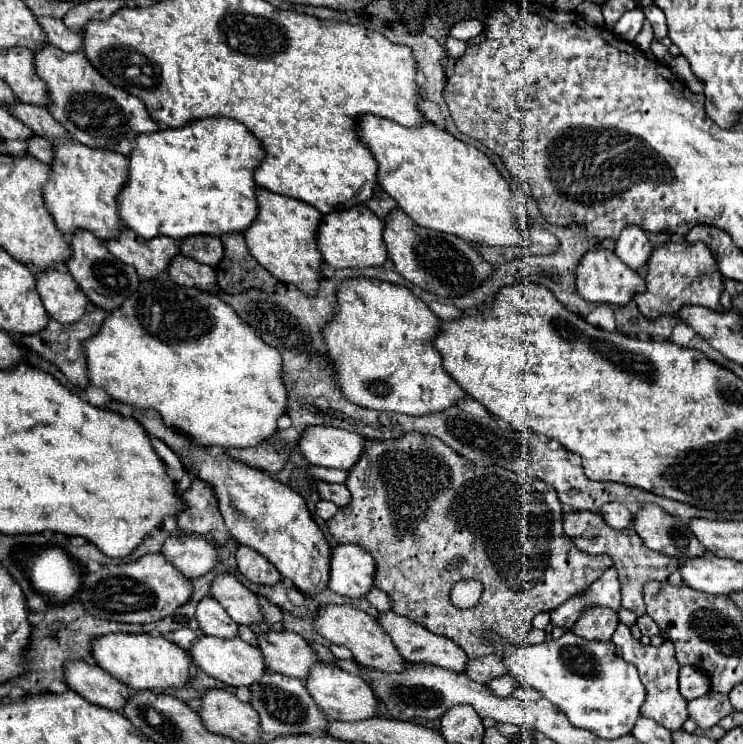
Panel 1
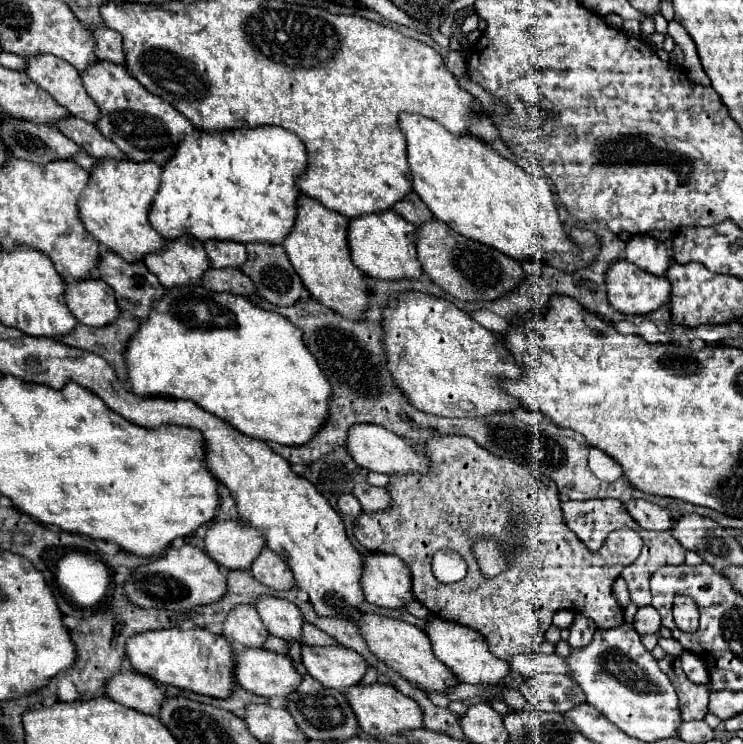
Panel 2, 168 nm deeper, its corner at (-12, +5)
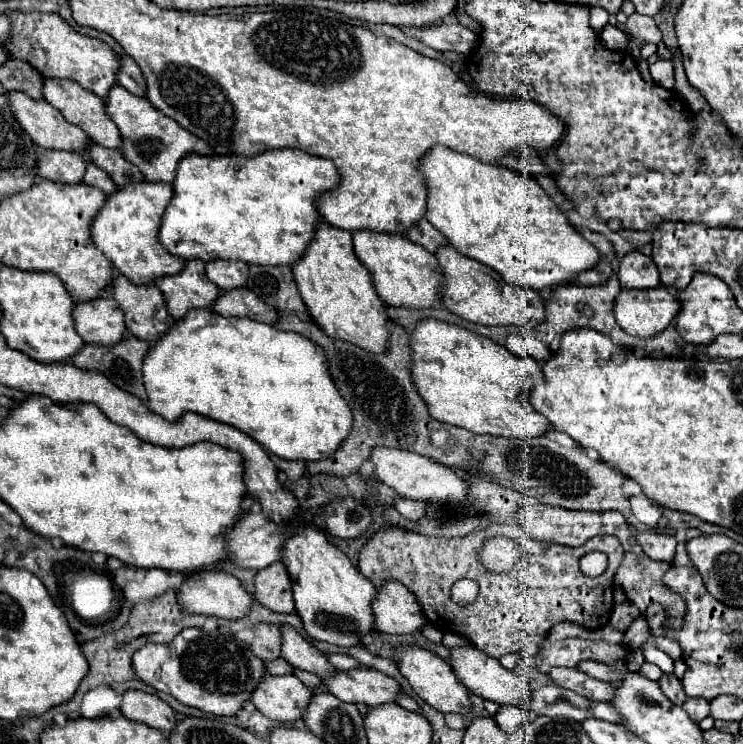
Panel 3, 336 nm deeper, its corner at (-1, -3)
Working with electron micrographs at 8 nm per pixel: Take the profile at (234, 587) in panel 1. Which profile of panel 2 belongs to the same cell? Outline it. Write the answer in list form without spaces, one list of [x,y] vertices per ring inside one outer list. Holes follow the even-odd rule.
[[[264,596],[258,600],[256,610],[266,624],[272,636],[278,636],[286,642],[300,642],[302,644],[302,624],[304,618],[296,604],[272,596]]]

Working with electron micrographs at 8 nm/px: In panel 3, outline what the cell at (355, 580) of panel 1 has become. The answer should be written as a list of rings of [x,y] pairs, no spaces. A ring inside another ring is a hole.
[[[387,580],[381,588],[377,588],[371,610],[375,618],[375,628],[379,632],[409,634],[417,632],[427,622],[413,594],[397,580]]]

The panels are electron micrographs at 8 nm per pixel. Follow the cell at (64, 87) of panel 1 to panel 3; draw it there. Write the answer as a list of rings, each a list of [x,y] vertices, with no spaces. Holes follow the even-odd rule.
[[[115,84],[109,90],[109,94],[103,102],[105,102],[107,116],[117,124],[117,128],[121,132],[123,144],[119,150],[121,150],[123,158],[127,162],[135,164],[139,168],[139,172],[143,174],[143,178],[149,182],[173,182],[175,168],[177,168],[181,156],[187,156],[191,152],[211,154],[209,144],[205,140],[201,140],[199,136],[195,136],[189,130],[185,130],[183,126],[179,126],[173,118],[163,116],[151,104],[147,104],[145,98],[133,96],[119,84]]]

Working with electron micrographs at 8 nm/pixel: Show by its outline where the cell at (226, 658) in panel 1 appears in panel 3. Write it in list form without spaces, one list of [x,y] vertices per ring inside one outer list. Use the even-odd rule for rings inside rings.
[[[265,674],[251,694],[255,708],[271,720],[295,722],[301,720],[301,710],[311,698],[311,690],[293,674]]]

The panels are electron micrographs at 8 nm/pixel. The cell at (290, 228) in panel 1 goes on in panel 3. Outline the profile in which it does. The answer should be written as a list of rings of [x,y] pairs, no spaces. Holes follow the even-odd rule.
[[[319,220],[313,240],[307,244],[303,256],[291,264],[291,272],[311,318],[329,336],[341,338],[371,352],[385,352],[385,304],[379,300],[375,290],[371,292],[371,276],[365,266],[359,264],[353,252],[349,230],[341,230]]]

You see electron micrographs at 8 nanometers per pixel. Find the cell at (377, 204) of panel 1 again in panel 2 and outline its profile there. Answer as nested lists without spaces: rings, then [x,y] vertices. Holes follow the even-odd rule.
[[[408,194],[408,198],[404,198],[402,202],[398,202],[396,206],[394,206],[394,210],[404,218],[404,220],[408,220],[410,224],[414,224],[414,226],[422,226],[424,222],[428,222],[428,220],[434,220],[434,216],[432,216],[432,212],[428,210],[428,206],[420,200],[420,196],[418,194]]]

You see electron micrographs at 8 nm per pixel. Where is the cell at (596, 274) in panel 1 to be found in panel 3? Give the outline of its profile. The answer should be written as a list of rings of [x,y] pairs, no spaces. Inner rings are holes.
[[[657,286],[657,288],[649,288],[649,290],[635,290],[635,288],[621,288],[621,292],[615,298],[613,304],[613,314],[617,324],[631,336],[641,336],[641,338],[649,338],[659,334],[663,328],[667,328],[675,314],[679,312],[679,300],[675,290],[667,288],[667,286]]]

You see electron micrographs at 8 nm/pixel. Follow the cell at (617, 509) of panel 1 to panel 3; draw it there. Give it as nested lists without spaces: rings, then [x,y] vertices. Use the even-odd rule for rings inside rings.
[[[635,530],[637,544],[653,558],[673,562],[677,540],[673,534],[659,534],[655,530]]]

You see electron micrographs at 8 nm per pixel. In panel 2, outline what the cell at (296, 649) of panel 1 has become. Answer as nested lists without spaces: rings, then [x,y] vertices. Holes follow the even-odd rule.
[[[302,646],[302,664],[312,678],[336,690],[356,686],[368,670],[366,658],[344,646]]]

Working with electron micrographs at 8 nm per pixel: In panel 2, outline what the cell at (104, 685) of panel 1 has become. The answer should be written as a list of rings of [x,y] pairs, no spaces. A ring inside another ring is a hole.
[[[120,672],[116,678],[108,680],[106,688],[110,700],[150,716],[160,714],[160,704],[166,698],[156,682],[138,672]]]

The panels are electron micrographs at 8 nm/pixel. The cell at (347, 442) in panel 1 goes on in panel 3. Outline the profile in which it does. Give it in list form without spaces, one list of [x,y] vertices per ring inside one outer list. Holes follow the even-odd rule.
[[[375,446],[369,454],[369,460],[375,466],[377,480],[391,486],[403,498],[447,504],[447,502],[461,502],[467,496],[467,482],[463,474],[457,472],[455,468],[433,462],[427,456],[419,456],[407,450],[397,450],[397,448],[387,448],[387,446],[385,448]]]

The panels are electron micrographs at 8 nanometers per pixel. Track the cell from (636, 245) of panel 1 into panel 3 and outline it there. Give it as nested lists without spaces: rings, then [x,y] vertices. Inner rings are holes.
[[[637,250],[619,260],[617,278],[623,288],[657,288],[661,282],[655,262]]]

